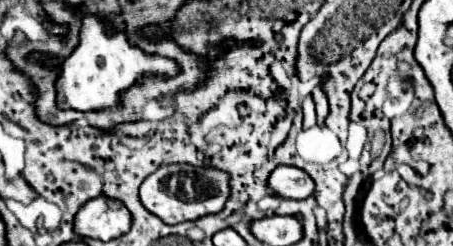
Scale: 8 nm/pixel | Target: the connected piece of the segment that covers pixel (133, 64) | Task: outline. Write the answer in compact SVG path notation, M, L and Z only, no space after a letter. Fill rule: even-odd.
M95 16L83 18L79 48L63 62L57 92L65 100L65 108L77 108L81 112L111 108L117 104L119 92L129 88L141 74L163 74L165 78L177 74L177 64L161 56L147 56L139 48L131 48L125 34L107 34L105 26Z

